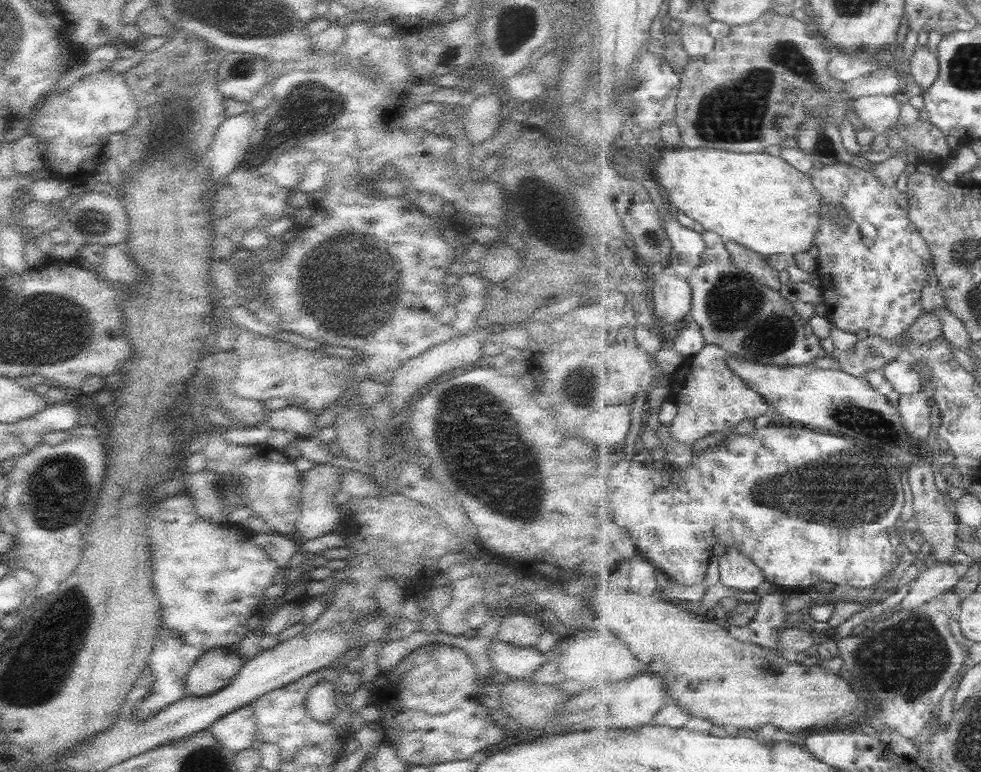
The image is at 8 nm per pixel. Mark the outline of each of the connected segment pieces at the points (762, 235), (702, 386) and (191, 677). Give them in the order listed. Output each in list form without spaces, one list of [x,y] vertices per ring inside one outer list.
[[[683,147],[682,150],[664,149],[663,159],[658,165],[659,176],[656,180],[662,183],[666,190],[665,199],[675,209],[684,212],[687,216],[694,219],[703,225],[706,231],[720,233],[723,239],[727,241],[734,241],[752,250],[759,252],[765,256],[772,256],[774,254],[784,254],[787,257],[795,256],[801,252],[808,252],[812,246],[815,245],[817,234],[819,234],[820,227],[823,226],[823,196],[821,192],[815,187],[812,173],[805,173],[792,166],[790,162],[784,160],[779,156],[773,156],[769,153],[764,154],[742,154],[739,152],[730,152],[724,149],[710,149],[710,148],[688,148]]]
[[[707,344],[688,364],[690,373],[684,380],[674,378],[674,394],[669,399],[679,407],[679,415],[670,426],[675,441],[695,446],[700,439],[732,429],[742,420],[756,420],[772,410],[769,400],[747,383],[729,363],[732,353],[720,346]]]
[[[221,646],[204,652],[188,673],[185,696],[209,696],[222,690],[244,663],[236,647]]]

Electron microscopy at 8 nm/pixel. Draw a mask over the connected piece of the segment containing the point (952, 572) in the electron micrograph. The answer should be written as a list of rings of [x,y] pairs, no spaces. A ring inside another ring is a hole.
[[[950,563],[926,567],[911,584],[907,596],[898,607],[914,610],[942,593],[947,592],[947,590],[953,590],[961,579],[958,570]]]

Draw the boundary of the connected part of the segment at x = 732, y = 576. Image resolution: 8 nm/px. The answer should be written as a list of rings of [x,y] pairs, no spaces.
[[[735,546],[727,547],[727,555],[719,557],[721,582],[738,592],[754,592],[768,585],[764,570]]]

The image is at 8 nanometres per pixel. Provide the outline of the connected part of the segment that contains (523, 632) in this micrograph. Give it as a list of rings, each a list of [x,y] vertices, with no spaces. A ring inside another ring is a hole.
[[[501,610],[499,612],[500,624],[496,638],[513,645],[523,647],[532,646],[540,640],[544,626],[540,620],[526,616],[526,614],[512,614]]]

